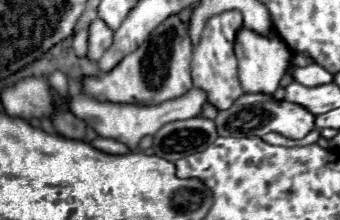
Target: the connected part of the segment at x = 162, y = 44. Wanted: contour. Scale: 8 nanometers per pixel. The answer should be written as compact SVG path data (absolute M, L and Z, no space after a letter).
M170 16L156 28L156 36L150 36L144 44L140 44L140 48L136 48L136 52L124 56L124 60L120 60L116 68L112 68L110 72L100 72L96 76L86 76L82 80L82 86L86 94L100 102L154 106L180 98L192 88L190 62L192 44L188 36L188 24L180 22L178 16Z

